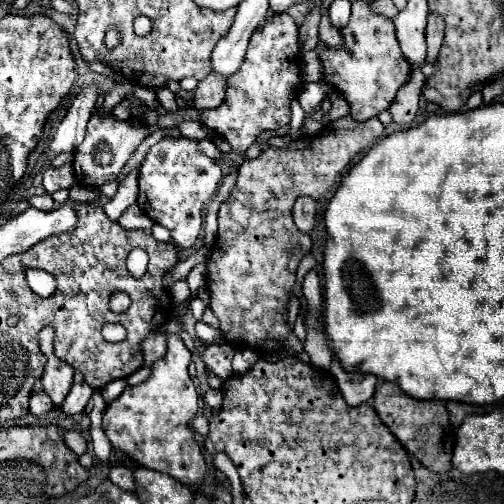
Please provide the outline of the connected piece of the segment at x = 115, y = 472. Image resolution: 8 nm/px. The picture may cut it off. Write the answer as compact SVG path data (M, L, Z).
M114 466L114 468L110 470L110 480L112 480L116 486L124 488L124 490L130 490L130 492L136 490L134 472L132 472L130 468L126 468L126 466Z

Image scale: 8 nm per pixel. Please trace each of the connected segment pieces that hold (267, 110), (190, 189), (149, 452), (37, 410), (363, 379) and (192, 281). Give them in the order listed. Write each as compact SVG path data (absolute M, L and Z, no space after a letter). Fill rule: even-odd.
M274 14L252 34L242 66L228 78L224 102L216 110L204 110L202 122L226 138L232 152L244 154L266 130L280 130L290 124L290 100L302 86L302 60L298 46L298 26L284 14Z
M160 140L146 154L140 166L138 184L138 204L144 212L154 222L168 228L172 240L180 248L192 248L202 228L202 208L212 200L212 192L216 192L220 184L220 166L198 148L196 140Z
M166 326L160 330L166 334L166 356L152 364L152 374L146 382L126 386L124 392L108 404L104 410L104 432L112 448L130 454L140 466L164 472L194 488L208 472L208 466L196 444L194 432L188 428L198 412L198 394L188 374L192 354L176 334L166 330Z
M36 390L32 396L30 396L30 412L34 416L40 416L40 414L46 414L48 410L52 410L54 404L52 400L46 396L44 390Z
M334 358L332 360L332 368L330 372L334 374L336 382L338 382L338 388L346 400L346 404L366 404L372 400L374 396L374 390L376 390L376 384L378 384L378 378L376 376L360 376L360 378L352 378L352 374L344 372L340 362Z
M206 266L192 268L186 280L188 280L188 284L190 284L190 290L196 294L196 290L204 288L204 284L206 284Z

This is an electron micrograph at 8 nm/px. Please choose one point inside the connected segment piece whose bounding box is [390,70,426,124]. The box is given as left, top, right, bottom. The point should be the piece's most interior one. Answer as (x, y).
(405, 105)

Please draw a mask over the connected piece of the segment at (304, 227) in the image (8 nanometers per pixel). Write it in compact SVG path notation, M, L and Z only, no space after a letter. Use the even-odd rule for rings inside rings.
M300 196L294 204L294 222L302 232L312 232L314 228L314 218L316 218L316 200L312 200L310 196Z

